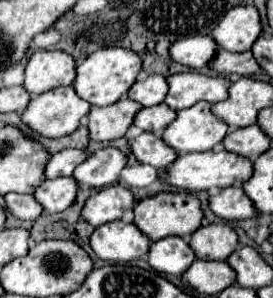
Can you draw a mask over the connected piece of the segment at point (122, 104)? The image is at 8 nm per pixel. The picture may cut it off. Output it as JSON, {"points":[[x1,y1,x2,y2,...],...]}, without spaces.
{"points":[[122,97,122,101,116,101,108,107,92,107,88,113,90,119,90,139,92,141,114,141,118,137,126,135,126,129,132,125,134,115,142,107,138,103,128,101,128,97]]}

